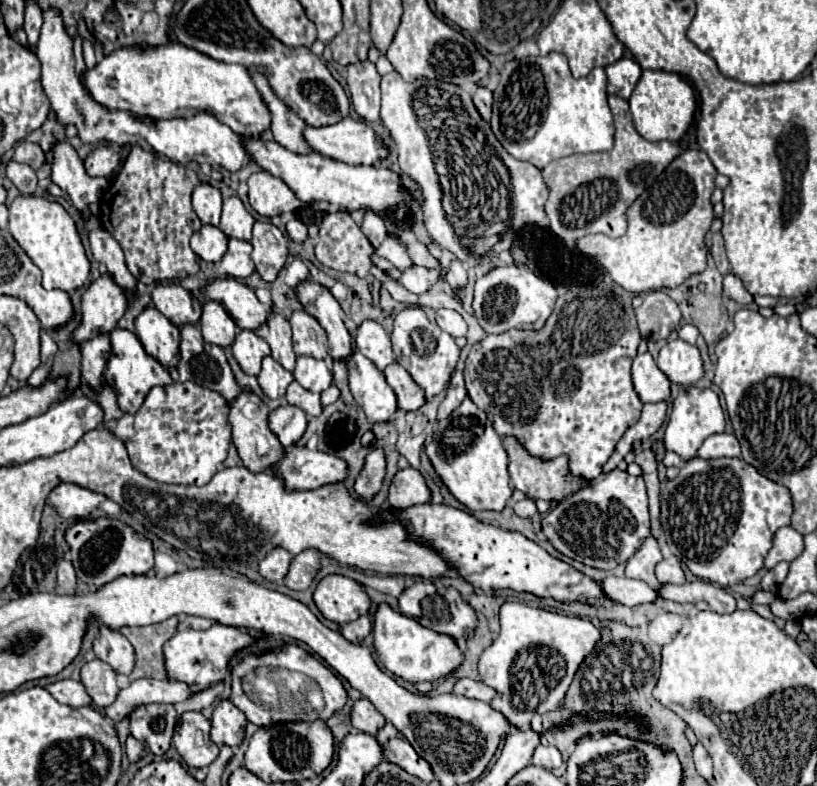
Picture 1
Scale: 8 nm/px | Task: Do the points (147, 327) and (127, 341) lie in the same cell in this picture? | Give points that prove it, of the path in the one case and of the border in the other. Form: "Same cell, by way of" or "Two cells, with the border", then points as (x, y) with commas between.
Two cells, with the border (135, 332), (144, 350), (173, 373)

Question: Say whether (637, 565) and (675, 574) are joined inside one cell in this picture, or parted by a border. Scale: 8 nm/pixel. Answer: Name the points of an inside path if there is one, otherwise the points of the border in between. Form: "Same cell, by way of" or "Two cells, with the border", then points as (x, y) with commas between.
Two cells, with the border (661, 583), (658, 580), (658, 578), (656, 578), (655, 567), (658, 565), (658, 562), (661, 562), (663, 560), (663, 557), (665, 555)

